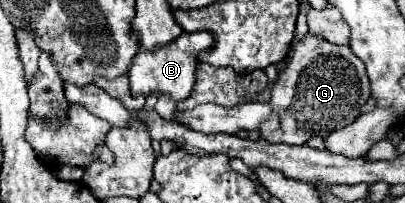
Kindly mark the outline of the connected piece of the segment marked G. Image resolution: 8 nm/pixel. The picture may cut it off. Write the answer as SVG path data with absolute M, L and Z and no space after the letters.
M311 32L291 42L291 58L269 90L269 106L273 112L261 122L257 132L271 144L291 146L303 146L313 136L327 138L333 130L345 128L359 116L361 106L371 96L365 64L351 52L351 48L335 46Z

